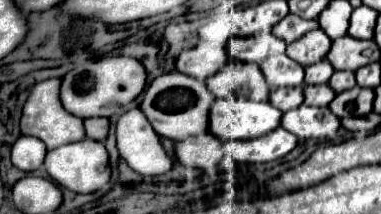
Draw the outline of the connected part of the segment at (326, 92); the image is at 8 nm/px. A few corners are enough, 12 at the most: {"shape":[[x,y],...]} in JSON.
{"shape":[[329,84],[305,86],[305,104],[327,106],[335,92]]}

